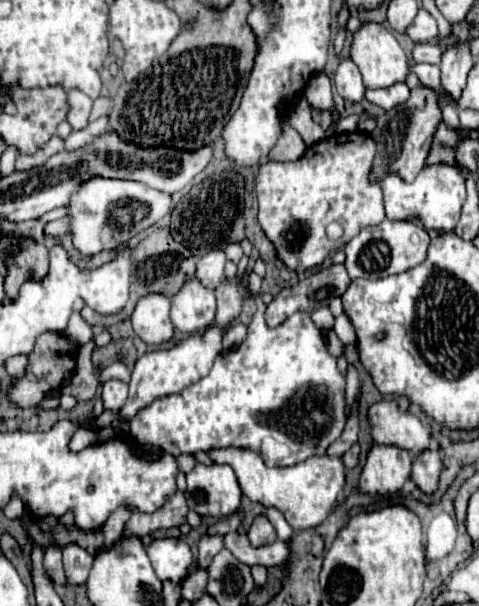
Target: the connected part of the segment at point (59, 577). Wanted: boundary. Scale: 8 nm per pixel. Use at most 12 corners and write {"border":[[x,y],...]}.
{"border":[[51,542],[45,550],[47,572],[53,582],[67,586],[61,548]]}

